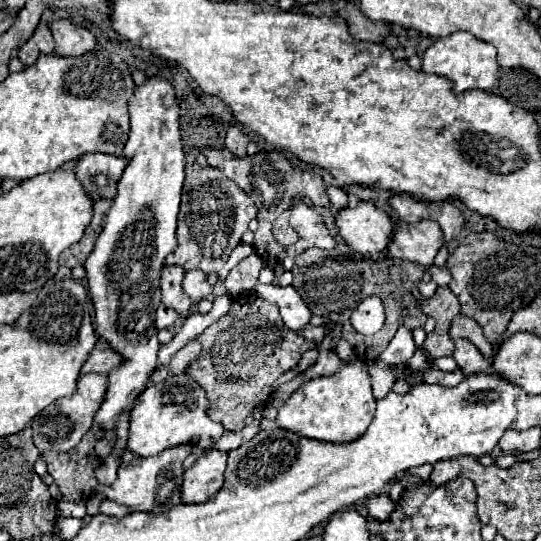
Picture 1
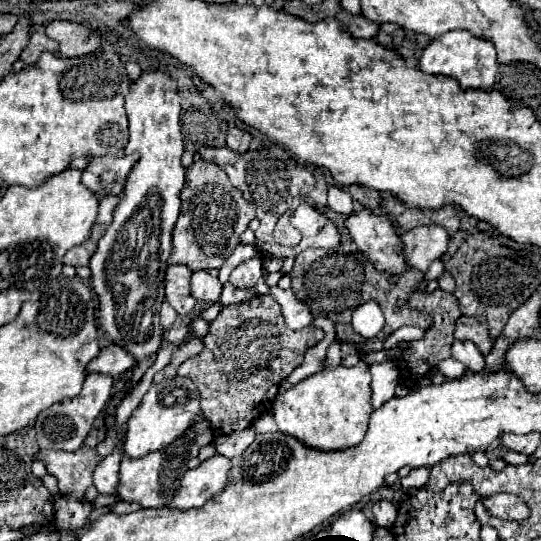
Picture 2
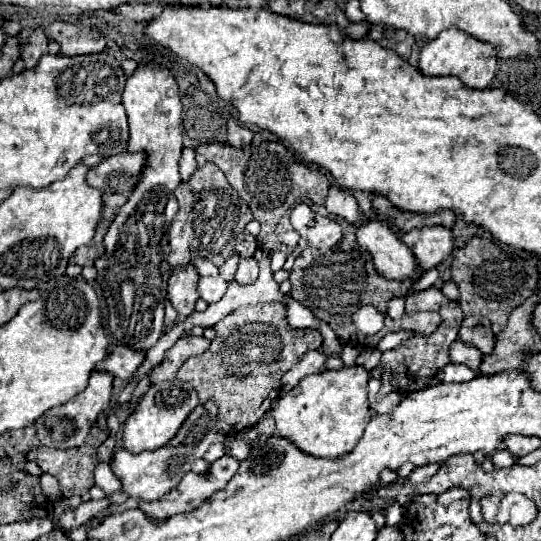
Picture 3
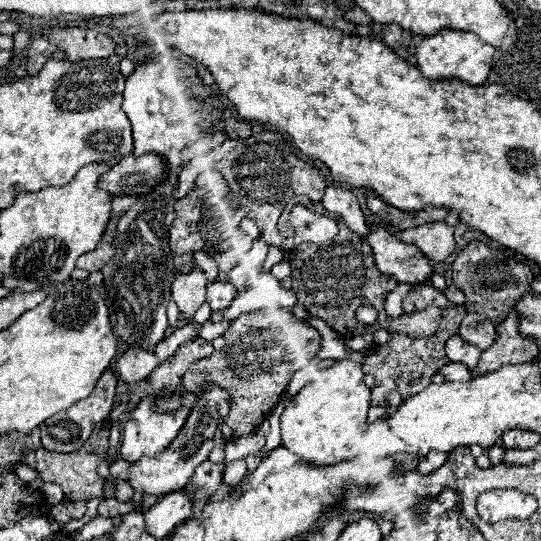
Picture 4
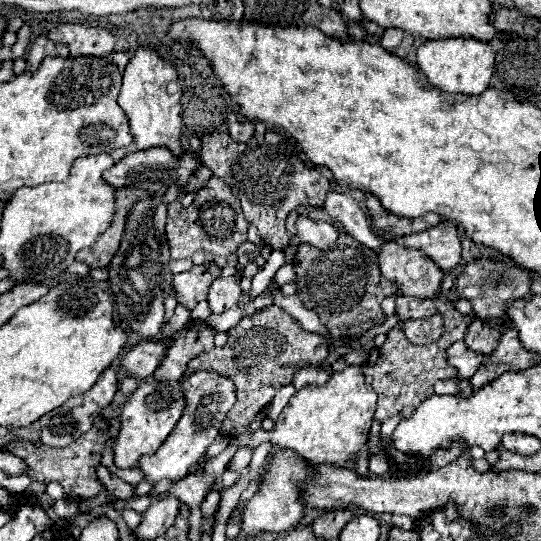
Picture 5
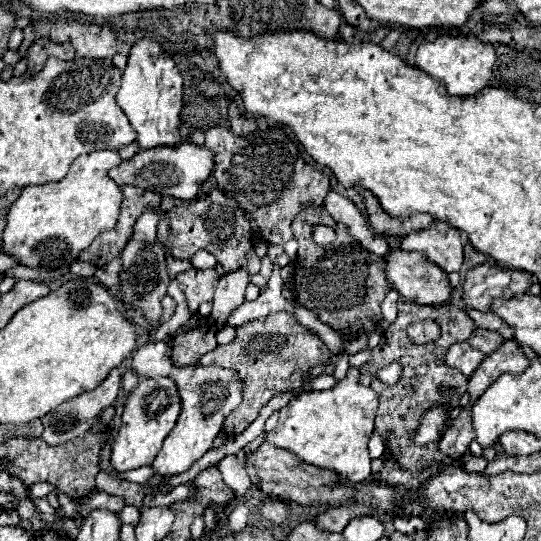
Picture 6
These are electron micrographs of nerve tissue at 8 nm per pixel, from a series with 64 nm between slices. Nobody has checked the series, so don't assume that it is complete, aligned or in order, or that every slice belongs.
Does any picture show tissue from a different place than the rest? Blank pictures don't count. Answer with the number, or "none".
none

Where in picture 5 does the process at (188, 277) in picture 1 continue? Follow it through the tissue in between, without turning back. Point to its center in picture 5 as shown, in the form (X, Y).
(223, 295)

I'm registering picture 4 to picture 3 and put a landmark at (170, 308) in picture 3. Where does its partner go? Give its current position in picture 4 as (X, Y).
(172, 313)

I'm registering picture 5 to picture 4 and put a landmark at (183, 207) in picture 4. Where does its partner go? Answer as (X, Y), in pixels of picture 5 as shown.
(181, 202)

